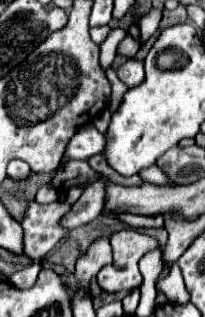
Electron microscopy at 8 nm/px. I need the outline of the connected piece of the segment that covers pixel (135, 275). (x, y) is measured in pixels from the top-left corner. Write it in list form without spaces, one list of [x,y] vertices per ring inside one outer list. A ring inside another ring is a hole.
[[[128,228],[111,235],[113,263],[105,265],[97,273],[97,281],[103,291],[119,293],[140,287],[142,275],[137,263],[147,252],[160,248],[155,238]]]

